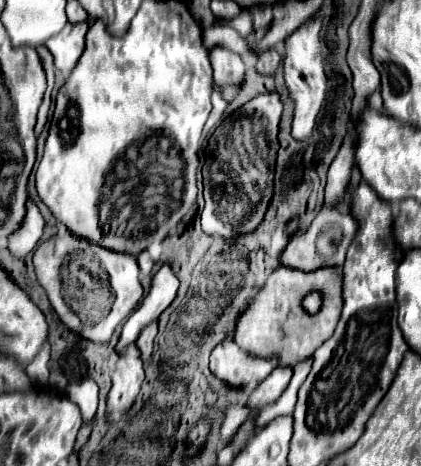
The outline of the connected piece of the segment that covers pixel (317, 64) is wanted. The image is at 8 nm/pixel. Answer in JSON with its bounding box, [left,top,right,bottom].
[284,19,328,139]

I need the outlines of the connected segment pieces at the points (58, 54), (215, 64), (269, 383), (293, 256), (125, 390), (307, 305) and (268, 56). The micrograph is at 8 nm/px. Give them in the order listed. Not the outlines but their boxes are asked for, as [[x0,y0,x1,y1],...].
[[46,23,88,75],[210,49,244,87],[250,367,292,407],[280,209,356,273],[108,343,144,417],[302,291,322,315],[256,49,280,75]]

